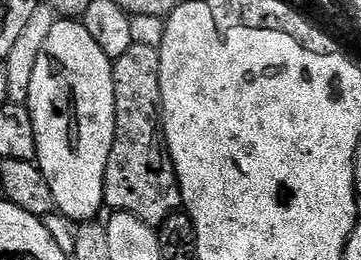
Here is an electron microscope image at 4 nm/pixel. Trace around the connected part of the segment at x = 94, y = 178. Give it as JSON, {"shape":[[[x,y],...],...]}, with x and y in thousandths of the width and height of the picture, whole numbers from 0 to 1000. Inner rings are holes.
{"shape":[[[158,77],[147,92],[125,150],[125,185],[114,185],[114,215],[102,215],[102,262],[91,262],[69,404],[91,446],[91,508],[102,508],[102,635],[125,692],[136,692],[155,812],[208,862],[271,842],[274,804],[291,792],[291,631],[302,631],[319,519],[313,238],[280,200],[258,138],[235,123],[227,81]]]}

